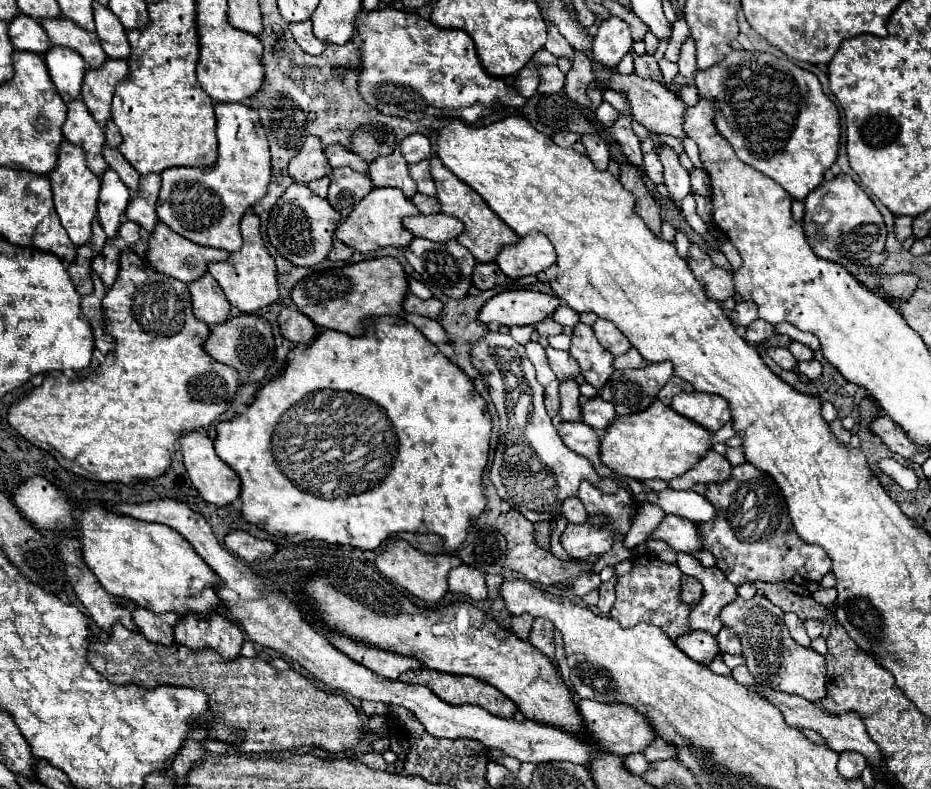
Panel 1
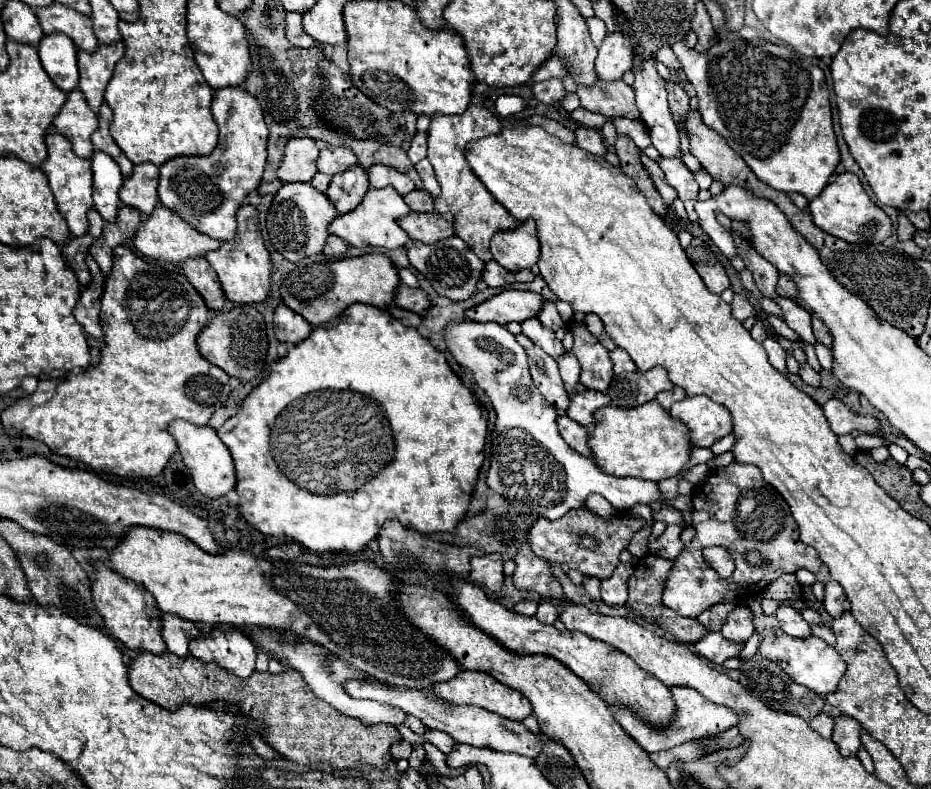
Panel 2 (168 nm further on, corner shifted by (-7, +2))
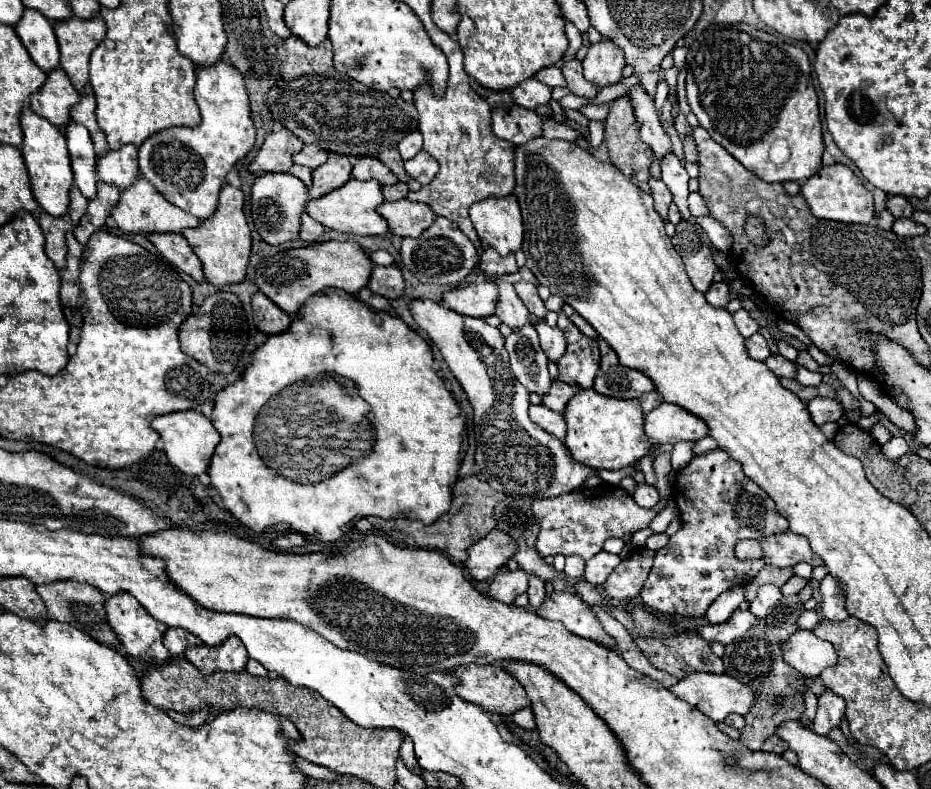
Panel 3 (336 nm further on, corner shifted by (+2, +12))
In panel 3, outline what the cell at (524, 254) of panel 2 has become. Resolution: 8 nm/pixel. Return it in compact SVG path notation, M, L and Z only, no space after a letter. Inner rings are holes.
M515 196L487 198L475 202L469 210L479 240L493 246L501 256L517 252L523 244L523 220Z

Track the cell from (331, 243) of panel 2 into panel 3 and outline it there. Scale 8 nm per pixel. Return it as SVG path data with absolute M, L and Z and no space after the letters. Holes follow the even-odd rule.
M307 212L301 216L301 230L299 230L299 238L303 240L303 242L307 242L307 244L315 244L315 242L319 242L319 238L323 236L323 226L317 222L317 220L313 220Z

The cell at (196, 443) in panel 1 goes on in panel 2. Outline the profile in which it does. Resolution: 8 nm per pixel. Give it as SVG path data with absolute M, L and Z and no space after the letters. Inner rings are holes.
M174 420L168 430L178 442L178 450L182 454L182 460L184 460L186 468L192 474L194 486L204 496L220 498L220 496L226 496L230 490L234 490L234 486L238 482L236 470L234 470L234 464L232 464L232 458L230 458L230 450L222 444L216 430L212 430L210 426L194 426L186 420Z

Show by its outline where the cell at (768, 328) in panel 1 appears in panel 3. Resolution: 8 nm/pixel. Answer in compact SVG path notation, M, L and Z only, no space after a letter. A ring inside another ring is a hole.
M739 310L739 312L735 312L735 314L733 314L733 320L735 320L737 330L739 330L741 336L745 336L745 338L753 336L753 334L759 330L757 322L747 314L747 310Z

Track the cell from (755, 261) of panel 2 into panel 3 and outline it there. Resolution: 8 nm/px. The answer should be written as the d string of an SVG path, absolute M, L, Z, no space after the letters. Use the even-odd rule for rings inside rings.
M809 346L809 348L807 348L807 352L815 358L815 362L817 362L819 366L831 366L833 362L837 362L837 358L833 358L833 356L829 356L829 354L821 352L817 346Z

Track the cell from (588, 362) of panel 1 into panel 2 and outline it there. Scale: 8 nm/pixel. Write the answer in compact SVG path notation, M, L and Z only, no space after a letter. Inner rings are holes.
M570 322L568 330L574 336L574 346L570 352L574 352L574 356L580 362L580 368L582 368L580 382L590 390L606 392L606 388L610 386L610 380L614 376L610 352L600 342L596 342L596 338L592 338L592 334L584 326L584 322L582 324Z

